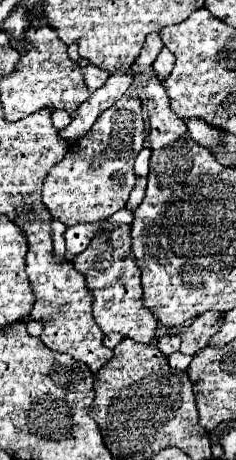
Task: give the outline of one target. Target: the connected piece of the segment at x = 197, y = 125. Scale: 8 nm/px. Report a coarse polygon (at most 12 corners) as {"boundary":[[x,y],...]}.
{"boundary":[[185,119],[189,137],[207,149],[215,149],[215,135],[203,119]]}

